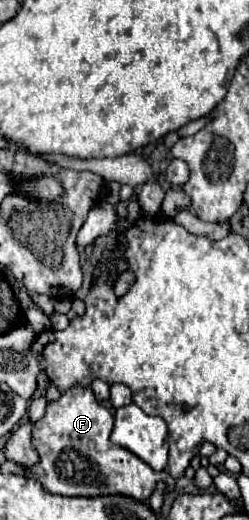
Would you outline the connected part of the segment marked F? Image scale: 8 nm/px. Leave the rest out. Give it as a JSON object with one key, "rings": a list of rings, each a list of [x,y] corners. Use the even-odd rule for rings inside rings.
{"rings":[[[72,387],[58,401],[48,403],[46,415],[32,429],[32,443],[40,453],[40,463],[28,467],[26,477],[40,481],[50,493],[64,497],[98,497],[98,495],[122,495],[134,497],[134,501],[148,501],[156,489],[156,483],[164,483],[166,491],[176,489],[176,481],[168,471],[150,469],[140,457],[122,449],[110,441],[110,431],[114,427],[114,415],[110,409],[100,405],[90,387]]]}

